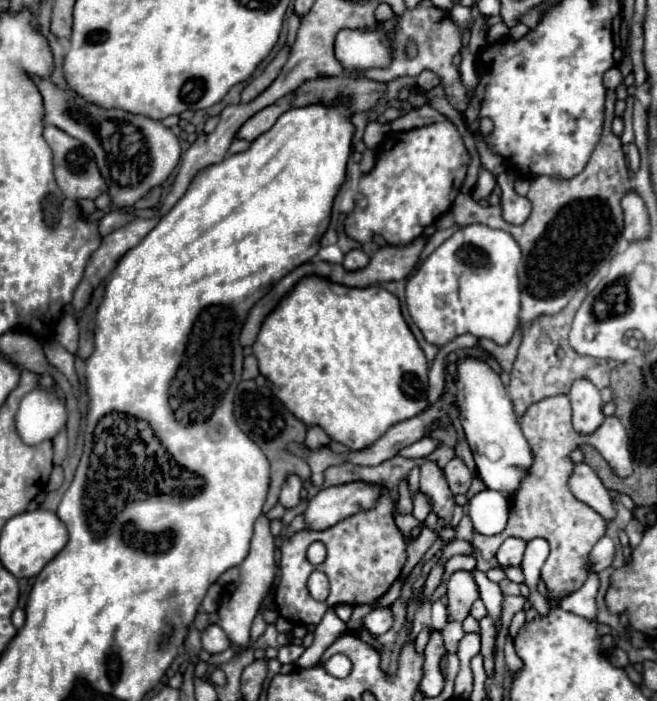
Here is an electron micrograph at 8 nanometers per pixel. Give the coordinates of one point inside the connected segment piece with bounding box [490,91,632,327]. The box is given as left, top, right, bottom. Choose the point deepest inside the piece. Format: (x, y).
(581, 218)

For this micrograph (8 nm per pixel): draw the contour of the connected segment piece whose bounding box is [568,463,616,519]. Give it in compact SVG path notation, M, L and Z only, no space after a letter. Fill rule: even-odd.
M576 463L574 471L568 479L570 491L572 495L590 505L594 511L598 511L604 519L614 519L616 511L614 511L614 501L608 495L608 489L602 485L600 477L586 465L586 463Z

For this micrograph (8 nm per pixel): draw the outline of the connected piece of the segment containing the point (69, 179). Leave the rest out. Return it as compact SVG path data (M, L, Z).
M46 125L44 139L54 153L54 177L56 177L60 191L64 193L64 197L68 197L68 199L96 199L100 193L106 191L106 181L102 179L102 175L96 167L94 153L82 141L66 135L62 129L58 129L54 125Z

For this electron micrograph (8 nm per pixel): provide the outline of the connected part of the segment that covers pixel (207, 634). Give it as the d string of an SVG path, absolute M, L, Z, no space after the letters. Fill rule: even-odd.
M210 625L202 631L202 647L208 653L222 653L224 649L230 647L230 641L226 639L226 633L222 631L220 625Z

